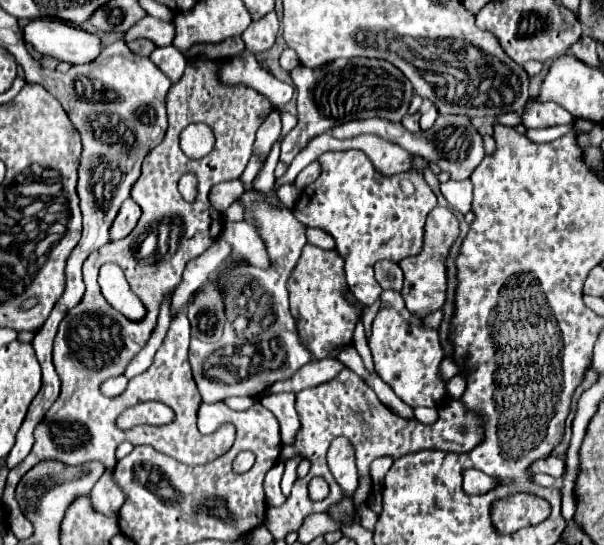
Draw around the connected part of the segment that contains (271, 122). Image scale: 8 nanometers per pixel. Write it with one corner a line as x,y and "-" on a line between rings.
272,110
268,114
268,118
262,122
260,130
256,132
252,157
250,162
248,162
248,166
246,166
246,170
244,170
244,174
240,174
240,178
238,178
244,184
246,190
250,188
254,176
258,174
258,168
261,168
262,162
266,160
270,152
270,148
280,136
280,128
282,128
280,114
282,114
280,110

